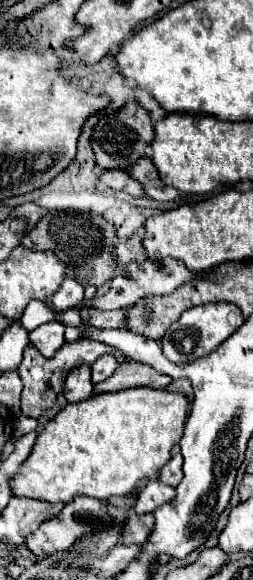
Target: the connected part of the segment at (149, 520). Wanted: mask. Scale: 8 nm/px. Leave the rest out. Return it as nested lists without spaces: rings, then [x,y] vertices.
[[[130,513],[126,523],[124,523],[124,529],[122,529],[122,543],[124,545],[132,545],[132,543],[144,545],[152,527],[154,527],[154,515],[152,513],[146,513],[146,515]]]

